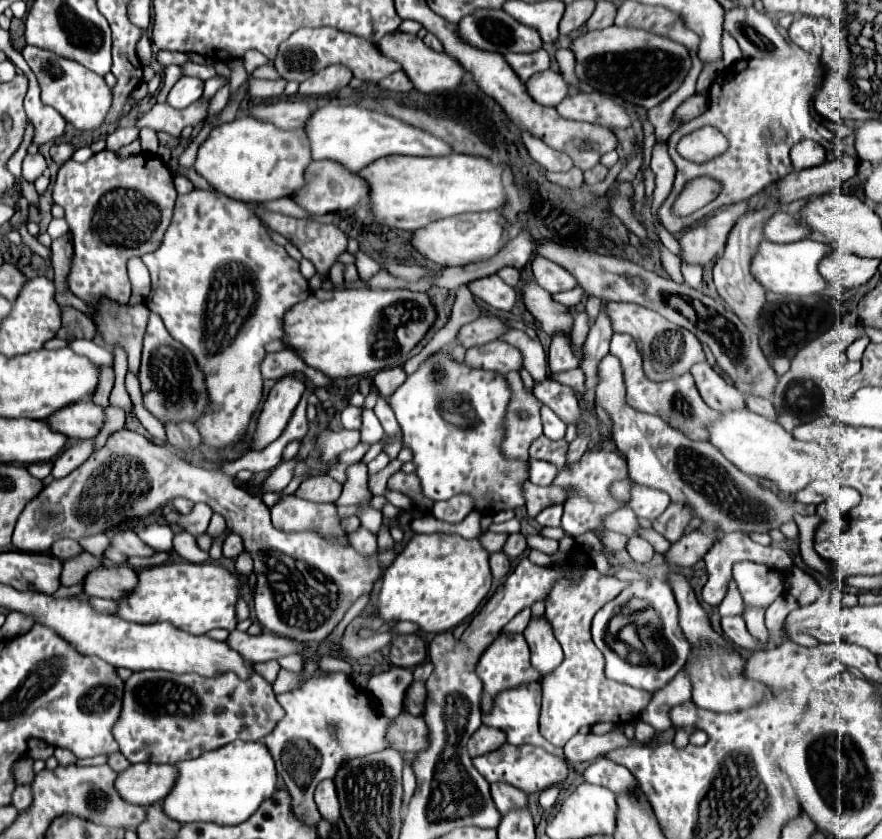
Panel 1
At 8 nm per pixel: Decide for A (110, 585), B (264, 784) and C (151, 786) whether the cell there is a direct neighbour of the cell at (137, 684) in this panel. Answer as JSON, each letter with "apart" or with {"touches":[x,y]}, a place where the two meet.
{"A":"apart","B":{"touches":[218,748]},"C":{"touches":[153,763]}}

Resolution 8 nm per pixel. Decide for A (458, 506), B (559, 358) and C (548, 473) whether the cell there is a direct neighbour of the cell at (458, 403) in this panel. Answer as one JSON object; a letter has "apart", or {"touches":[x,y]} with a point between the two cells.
{"A":{"touches":[461,493]},"B":"apart","C":{"touches":[529,470]}}

